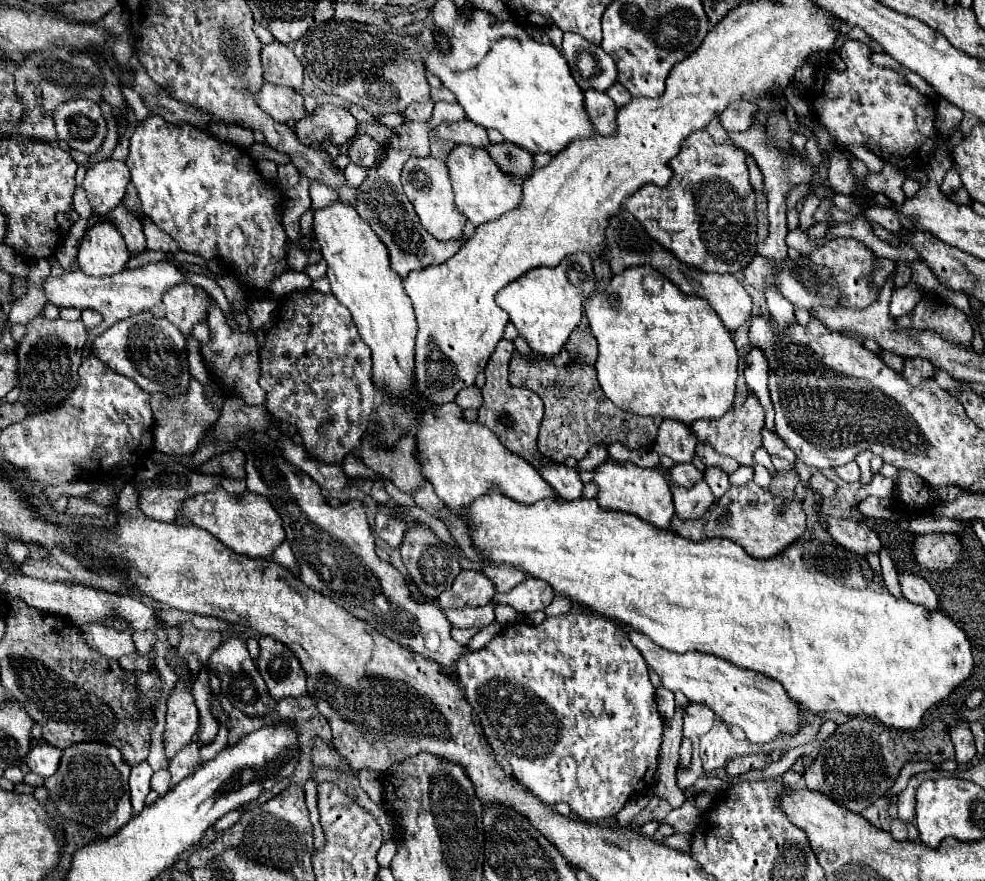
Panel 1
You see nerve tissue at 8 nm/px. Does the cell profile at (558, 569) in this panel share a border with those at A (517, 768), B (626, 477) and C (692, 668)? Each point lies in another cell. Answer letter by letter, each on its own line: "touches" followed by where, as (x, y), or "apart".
A: touches (605, 617)
B: touches (630, 514)
C: touches (720, 658)

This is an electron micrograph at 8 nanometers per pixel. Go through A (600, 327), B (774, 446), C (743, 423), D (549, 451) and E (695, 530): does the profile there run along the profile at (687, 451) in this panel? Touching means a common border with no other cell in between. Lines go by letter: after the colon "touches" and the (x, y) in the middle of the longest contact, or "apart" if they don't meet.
A: touches (678, 421)
B: apart
C: touches (693, 433)
D: touches (657, 433)
E: apart

